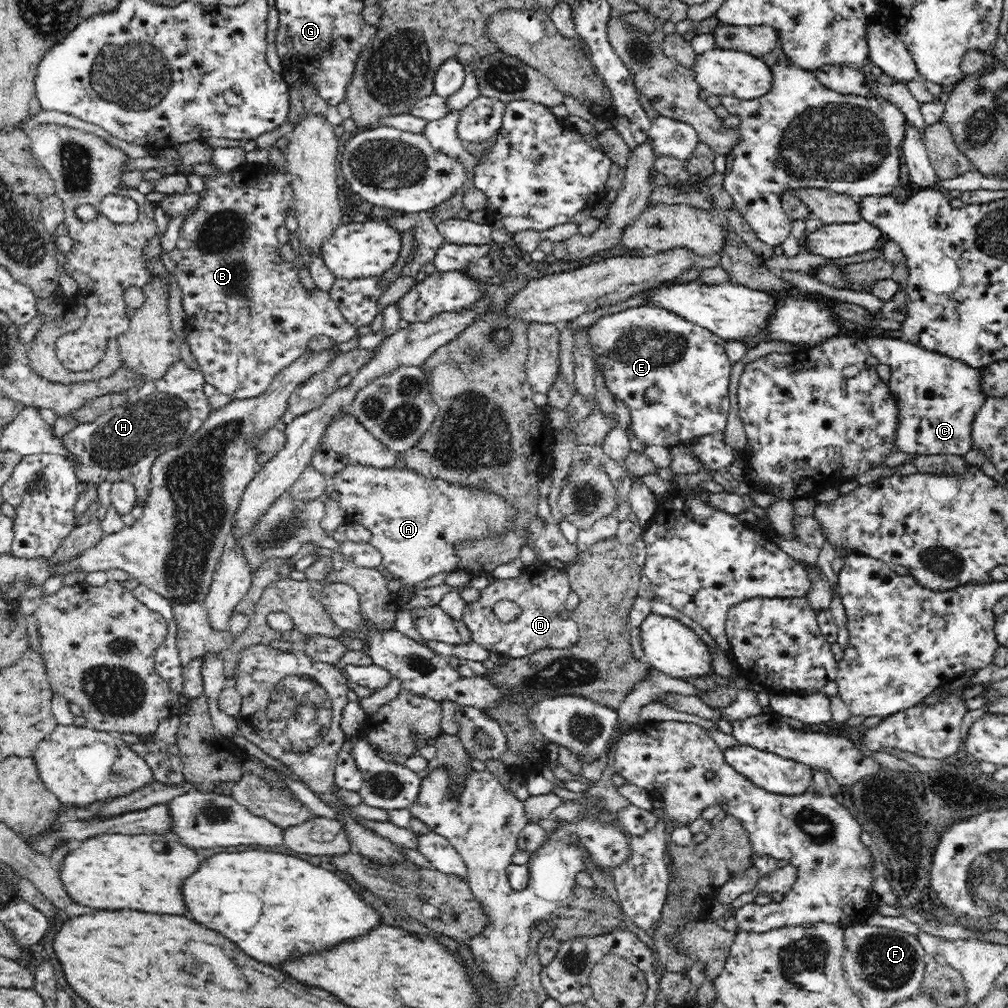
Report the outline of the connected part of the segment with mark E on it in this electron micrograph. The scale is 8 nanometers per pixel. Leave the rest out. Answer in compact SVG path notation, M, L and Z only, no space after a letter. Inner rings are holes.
M646 304L625 309L618 314L602 316L586 329L595 370L601 372L606 388L615 400L622 400L628 406L632 418L629 427L638 440L646 446L669 449L674 445L694 442L699 436L723 432L730 414L728 382L733 365L727 358L724 340L664 308ZM650 388L656 388L657 402L646 398L646 390Z

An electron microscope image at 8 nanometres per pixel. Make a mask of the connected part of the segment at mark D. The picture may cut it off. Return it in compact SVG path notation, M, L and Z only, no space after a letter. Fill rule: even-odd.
M534 562L524 568L518 578L492 581L481 591L476 602L466 604L463 621L478 645L511 659L522 659L546 648L566 649L579 638L577 622L567 616L564 608L570 592L571 585L564 570L551 567L548 563ZM500 600L515 602L520 607L520 614L510 622L500 621L493 609Z

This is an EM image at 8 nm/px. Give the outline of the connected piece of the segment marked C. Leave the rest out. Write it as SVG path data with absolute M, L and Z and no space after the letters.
M869 337L865 341L868 353L872 353L880 364L888 365L892 374L887 382L896 402L895 434L891 444L896 450L908 452L912 455L953 454L964 455L973 447L973 424L985 400L988 398L982 389L982 369L974 368L965 361L954 360L953 357L944 356L942 353L932 352L922 348L921 345L912 344L910 341L889 337Z

